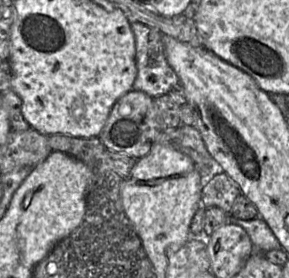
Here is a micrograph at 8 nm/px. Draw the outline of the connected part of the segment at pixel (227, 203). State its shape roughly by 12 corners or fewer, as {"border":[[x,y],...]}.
{"border":[[222,172],[204,182],[201,205],[231,213],[241,194]]}

